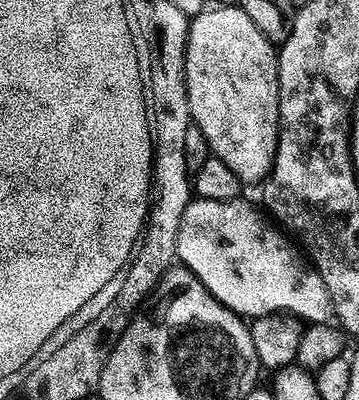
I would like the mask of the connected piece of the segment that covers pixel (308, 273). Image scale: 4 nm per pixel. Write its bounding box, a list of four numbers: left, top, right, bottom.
[175,197,333,323]

